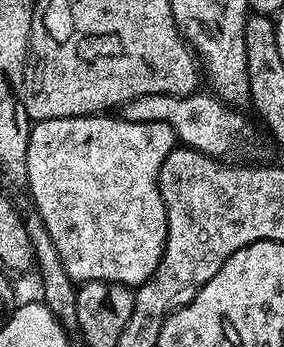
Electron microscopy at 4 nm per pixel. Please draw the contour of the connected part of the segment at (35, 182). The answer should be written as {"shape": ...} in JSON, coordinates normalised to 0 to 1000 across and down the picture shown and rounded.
{"shape":[[[338,329],[327,334],[130,346],[113,354],[102,386],[102,432],[95,435],[88,527],[109,539],[109,565],[123,573],[120,608],[151,634],[158,663],[169,666],[173,686],[183,692],[187,709],[201,715],[201,732],[254,807],[268,813],[366,807],[401,818],[486,824],[528,801],[539,778],[553,778],[553,767],[567,755],[574,712],[588,695],[588,620],[553,539],[560,493],[567,490],[567,467],[581,467],[581,455],[602,441],[606,427],[620,424],[620,415],[620,386],[592,363],[585,346],[451,346],[444,340],[415,346],[405,329]]]}

